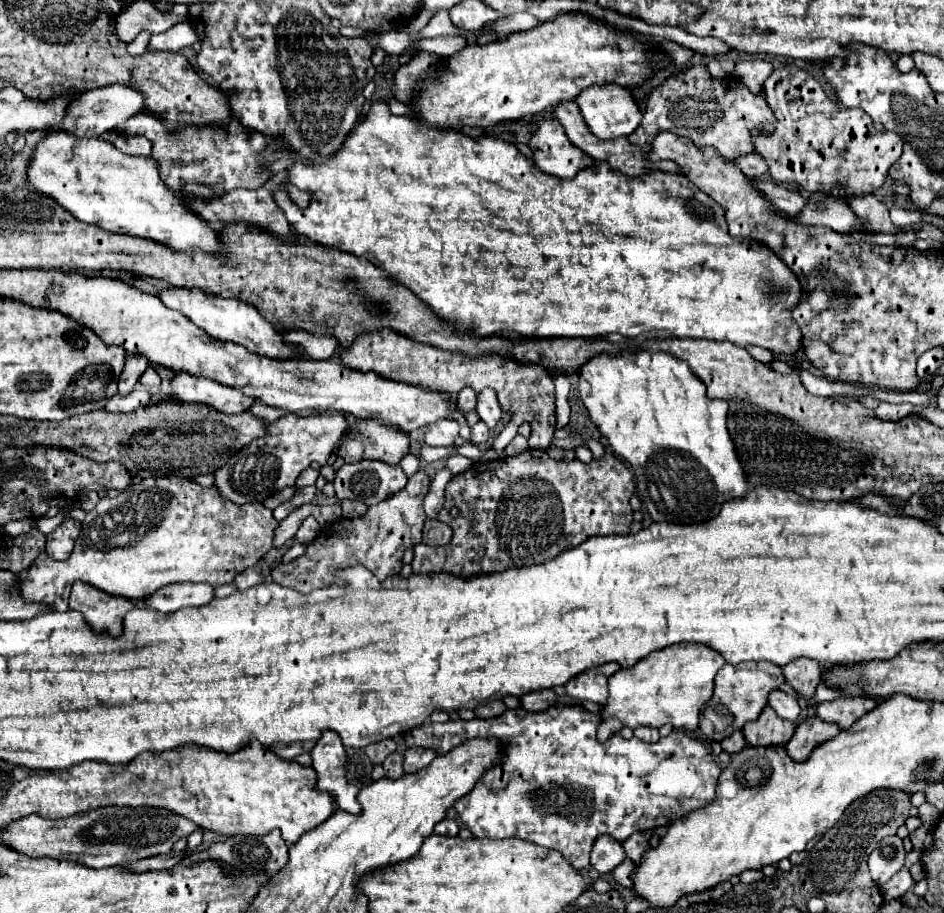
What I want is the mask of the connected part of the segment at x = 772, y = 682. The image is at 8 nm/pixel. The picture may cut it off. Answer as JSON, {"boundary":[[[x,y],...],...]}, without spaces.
{"boundary":[[[729,663],[723,665],[723,669],[715,677],[715,693],[701,711],[699,721],[701,733],[705,733],[715,741],[729,737],[735,729],[741,729],[747,721],[757,719],[769,701],[767,699],[769,691],[779,689],[783,683],[785,677],[781,675],[781,667],[777,667],[775,663],[739,663],[737,667]]]}

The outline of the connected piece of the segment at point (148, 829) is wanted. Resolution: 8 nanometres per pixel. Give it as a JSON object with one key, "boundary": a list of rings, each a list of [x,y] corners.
{"boundary":[[[101,807],[65,819],[43,819],[39,815],[29,815],[9,823],[1,835],[1,841],[7,847],[31,857],[65,859],[101,869],[169,853],[175,841],[189,837],[193,831],[203,829],[189,823],[189,819],[183,819],[181,815],[159,807]]]}

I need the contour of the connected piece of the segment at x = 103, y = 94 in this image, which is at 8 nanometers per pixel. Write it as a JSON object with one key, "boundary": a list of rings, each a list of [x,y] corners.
{"boundary":[[[119,83],[113,87],[99,87],[93,91],[85,91],[81,93],[67,111],[65,121],[61,123],[61,129],[77,135],[77,137],[101,137],[107,131],[113,131],[115,127],[119,127],[121,123],[125,123],[129,117],[133,117],[135,113],[139,113],[145,107],[145,99],[141,95],[141,91],[133,89],[133,87],[121,87]]]}

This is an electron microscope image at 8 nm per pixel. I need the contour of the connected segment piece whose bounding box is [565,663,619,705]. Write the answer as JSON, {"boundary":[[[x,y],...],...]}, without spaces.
{"boundary":[[[605,663],[595,669],[587,669],[573,677],[565,689],[575,701],[595,701],[595,703],[605,703],[607,701],[607,679],[619,671],[617,663]]]}

